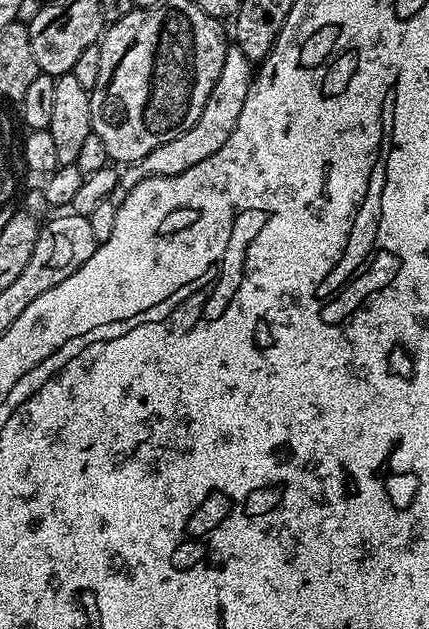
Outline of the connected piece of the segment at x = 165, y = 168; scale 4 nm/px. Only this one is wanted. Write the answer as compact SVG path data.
M235 46L225 49L223 70L219 70L219 78L215 78L215 86L211 86L211 94L207 94L207 102L203 106L203 114L179 138L167 142L163 146L155 146L151 154L139 158L134 164L124 165L119 176L122 189L128 190L152 176L174 176L183 174L183 170L191 170L191 166L203 162L203 158L211 158L227 138L235 130L235 122L239 122L239 114L243 114L243 102L247 102L247 90L251 90L251 82L255 75L255 64Z

